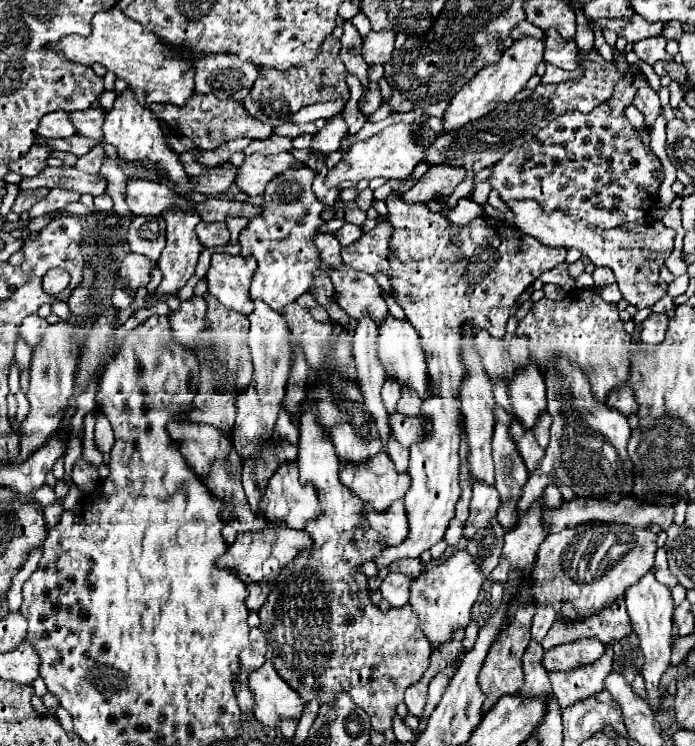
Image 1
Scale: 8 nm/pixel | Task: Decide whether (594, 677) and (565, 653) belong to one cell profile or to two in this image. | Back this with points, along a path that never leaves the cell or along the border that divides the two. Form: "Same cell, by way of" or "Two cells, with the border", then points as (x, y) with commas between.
Two cells, with the border (548, 671), (570, 671), (580, 666), (593, 664), (605, 654), (607, 645)

